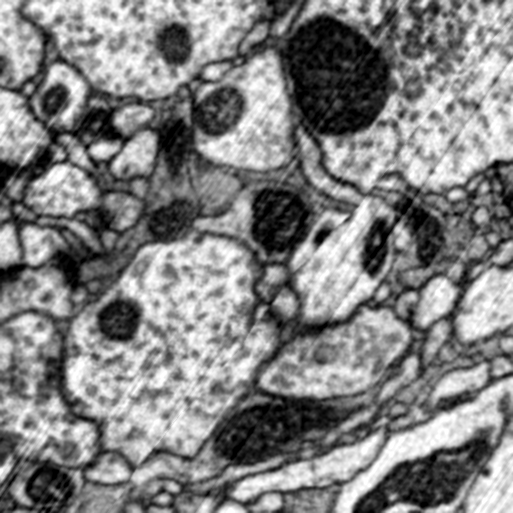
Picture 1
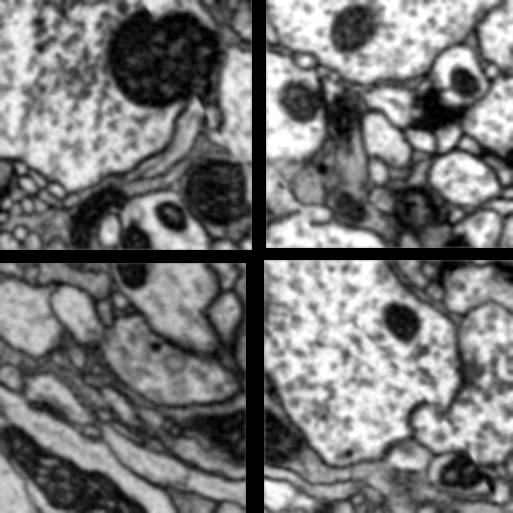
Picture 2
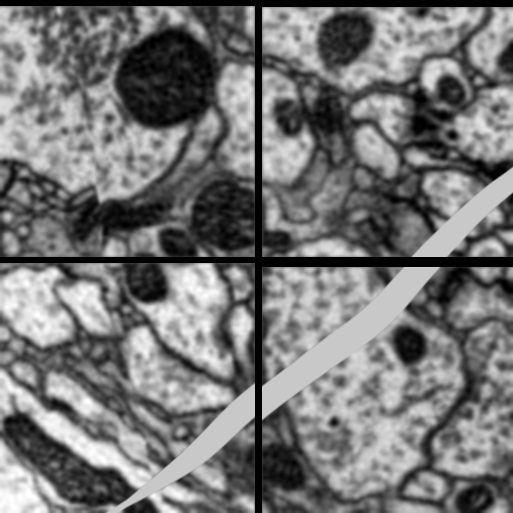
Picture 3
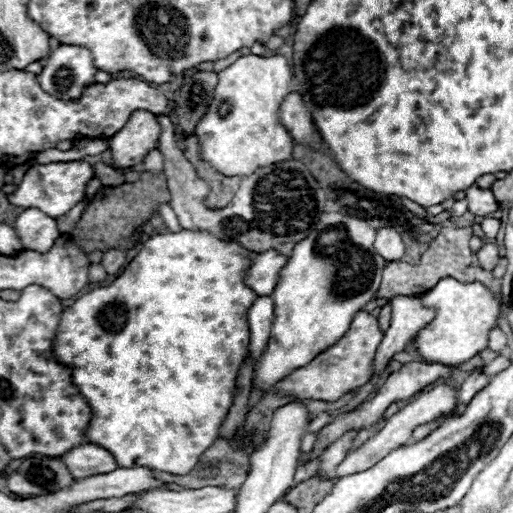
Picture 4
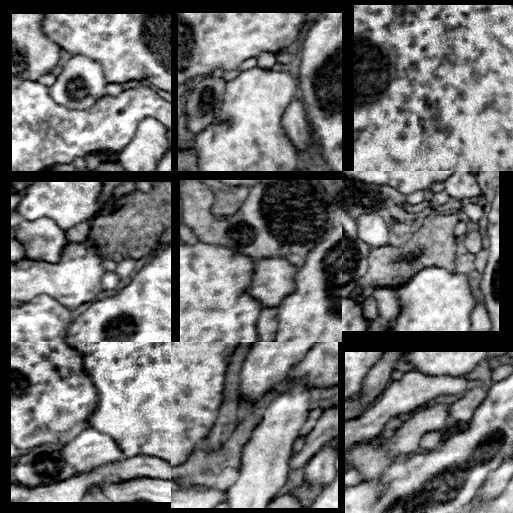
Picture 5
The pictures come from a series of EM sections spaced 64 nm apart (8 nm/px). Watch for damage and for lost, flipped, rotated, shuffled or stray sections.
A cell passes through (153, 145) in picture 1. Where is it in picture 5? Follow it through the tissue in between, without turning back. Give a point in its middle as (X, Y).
(147, 150)

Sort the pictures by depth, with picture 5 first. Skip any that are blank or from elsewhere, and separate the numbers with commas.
5, 4, 3, 2, 1

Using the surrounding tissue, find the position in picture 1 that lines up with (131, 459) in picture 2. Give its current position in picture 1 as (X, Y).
(373, 450)

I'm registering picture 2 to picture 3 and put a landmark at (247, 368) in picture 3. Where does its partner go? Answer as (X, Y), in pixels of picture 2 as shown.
(239, 359)

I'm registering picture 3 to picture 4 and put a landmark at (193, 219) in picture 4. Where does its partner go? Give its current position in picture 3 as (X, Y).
(322, 231)

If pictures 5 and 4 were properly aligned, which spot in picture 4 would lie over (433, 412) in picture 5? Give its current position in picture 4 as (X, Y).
(430, 402)

